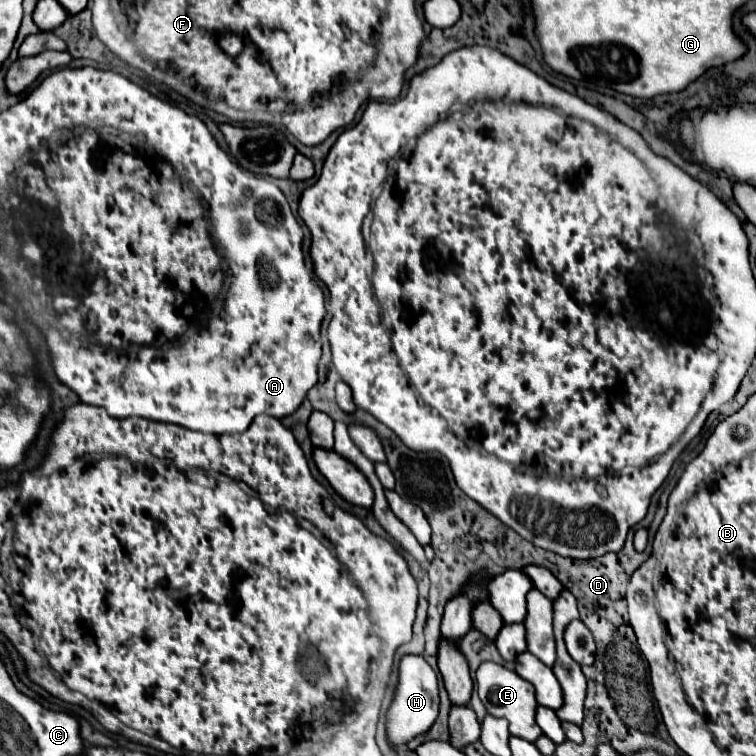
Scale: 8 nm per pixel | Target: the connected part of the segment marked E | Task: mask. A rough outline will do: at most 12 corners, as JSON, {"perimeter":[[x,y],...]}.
{"perimeter":[[487,661],[477,691],[509,733],[535,741],[535,689],[515,671]]}

